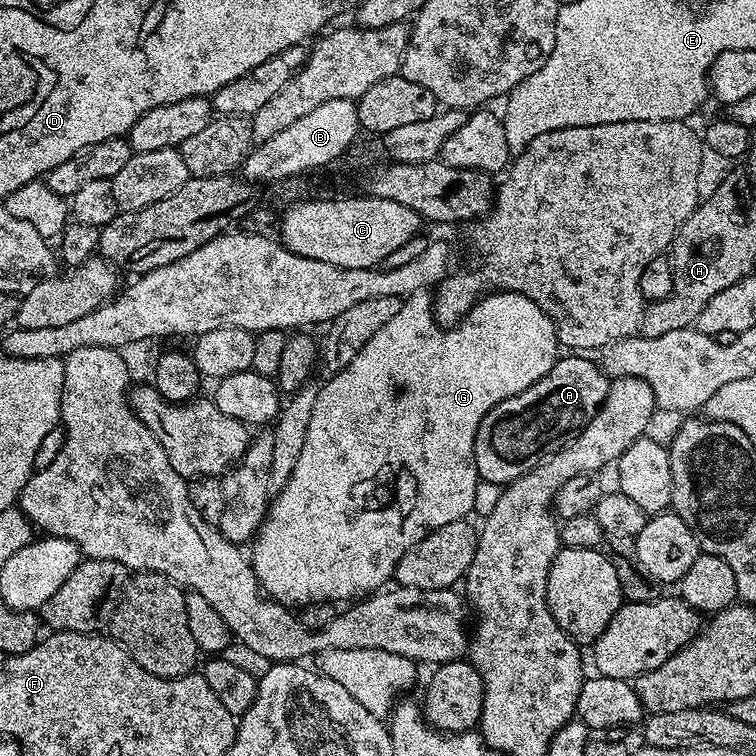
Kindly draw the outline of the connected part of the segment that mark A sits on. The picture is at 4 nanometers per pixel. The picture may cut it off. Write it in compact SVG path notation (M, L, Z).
M564 354L556 361L556 365L545 376L538 378L526 390L498 402L482 418L478 426L478 434L474 438L474 462L481 480L494 482L501 486L507 486L526 474L542 458L546 458L555 452L561 444L565 443L577 430L584 427L589 420L594 418L596 410L602 406L602 402L608 393L610 377L595 359L587 360L584 354Z

